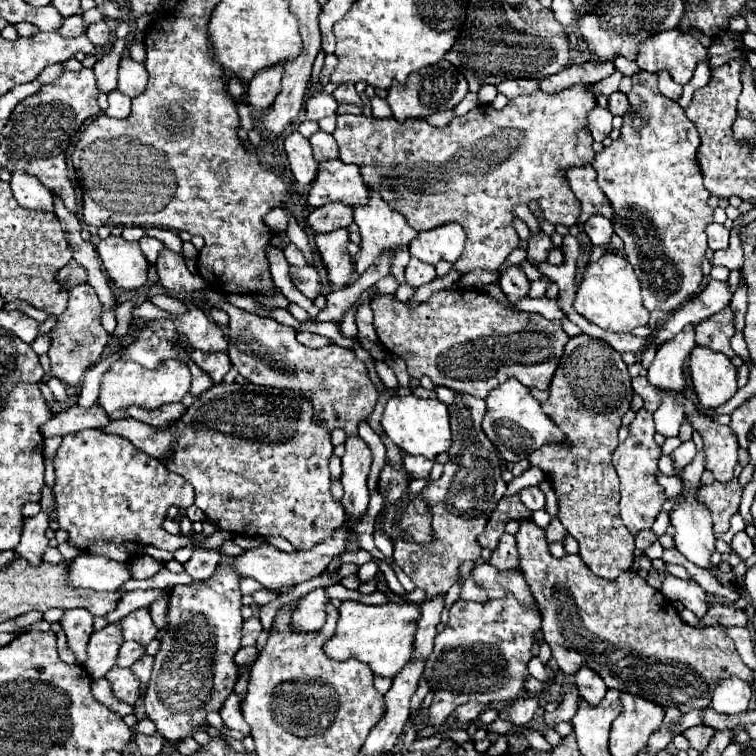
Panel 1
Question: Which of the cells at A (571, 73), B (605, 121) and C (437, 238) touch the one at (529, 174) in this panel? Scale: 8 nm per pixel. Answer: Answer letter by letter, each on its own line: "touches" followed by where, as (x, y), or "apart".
A: touches (564, 88)
B: touches (587, 123)
C: touches (447, 223)

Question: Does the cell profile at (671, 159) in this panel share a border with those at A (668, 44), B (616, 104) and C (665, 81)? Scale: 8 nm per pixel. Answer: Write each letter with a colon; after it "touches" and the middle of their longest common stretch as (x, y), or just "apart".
A: touches (649, 71)
B: touches (630, 106)
C: touches (661, 91)

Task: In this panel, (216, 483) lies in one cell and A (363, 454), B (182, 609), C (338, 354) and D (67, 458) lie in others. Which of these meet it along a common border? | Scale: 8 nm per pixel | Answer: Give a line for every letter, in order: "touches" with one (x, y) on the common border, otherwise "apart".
A: touches (344, 512)
B: apart
C: touches (297, 392)
D: touches (155, 458)

